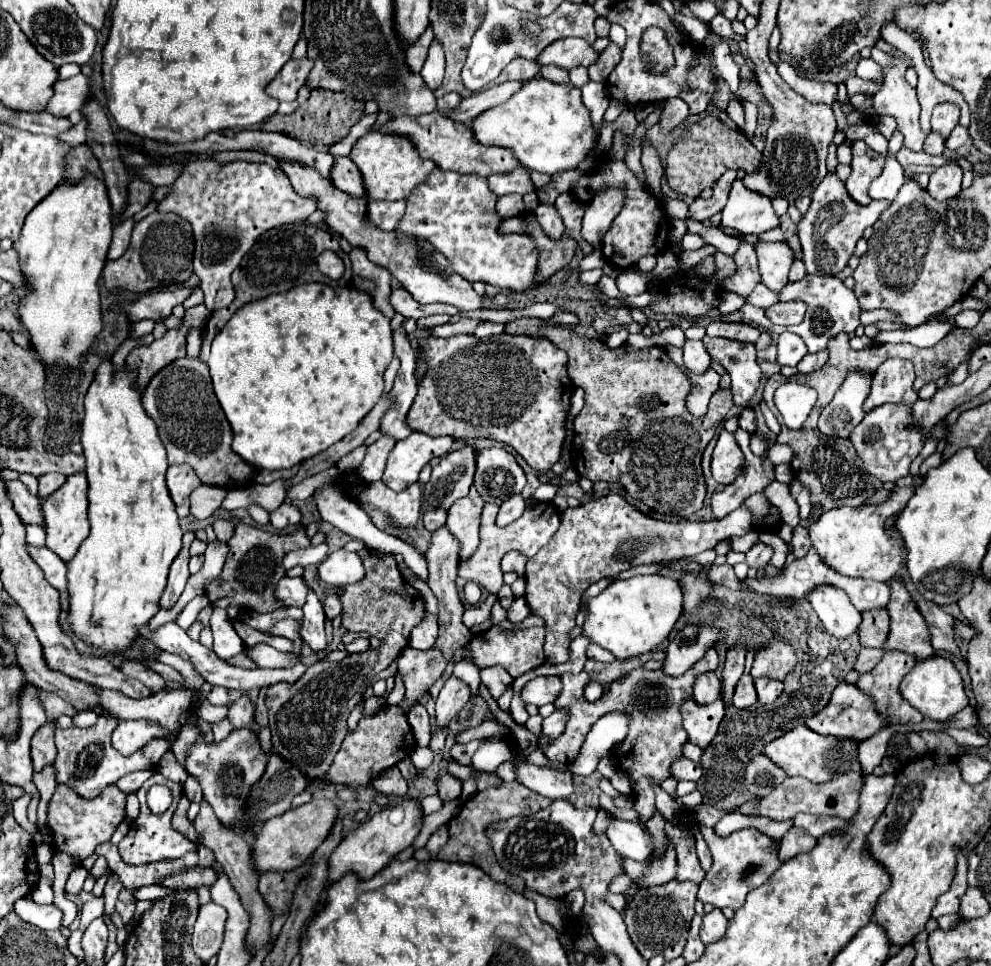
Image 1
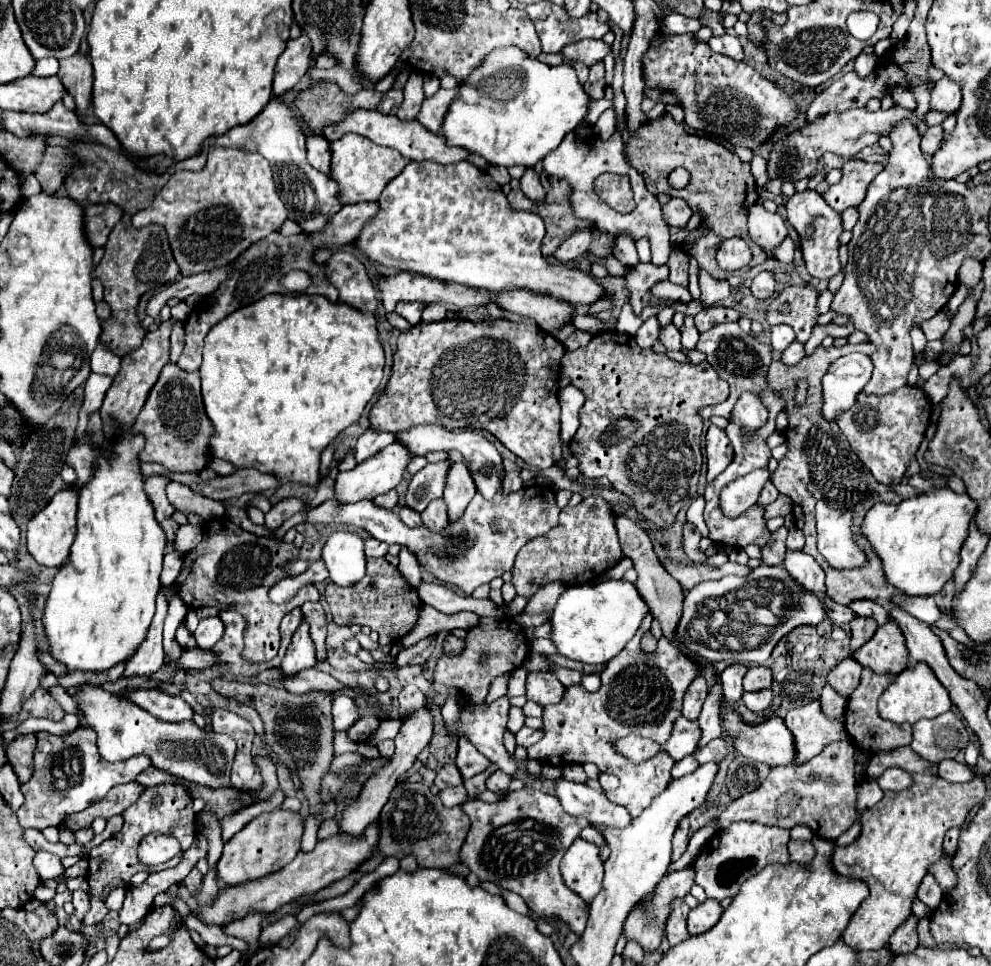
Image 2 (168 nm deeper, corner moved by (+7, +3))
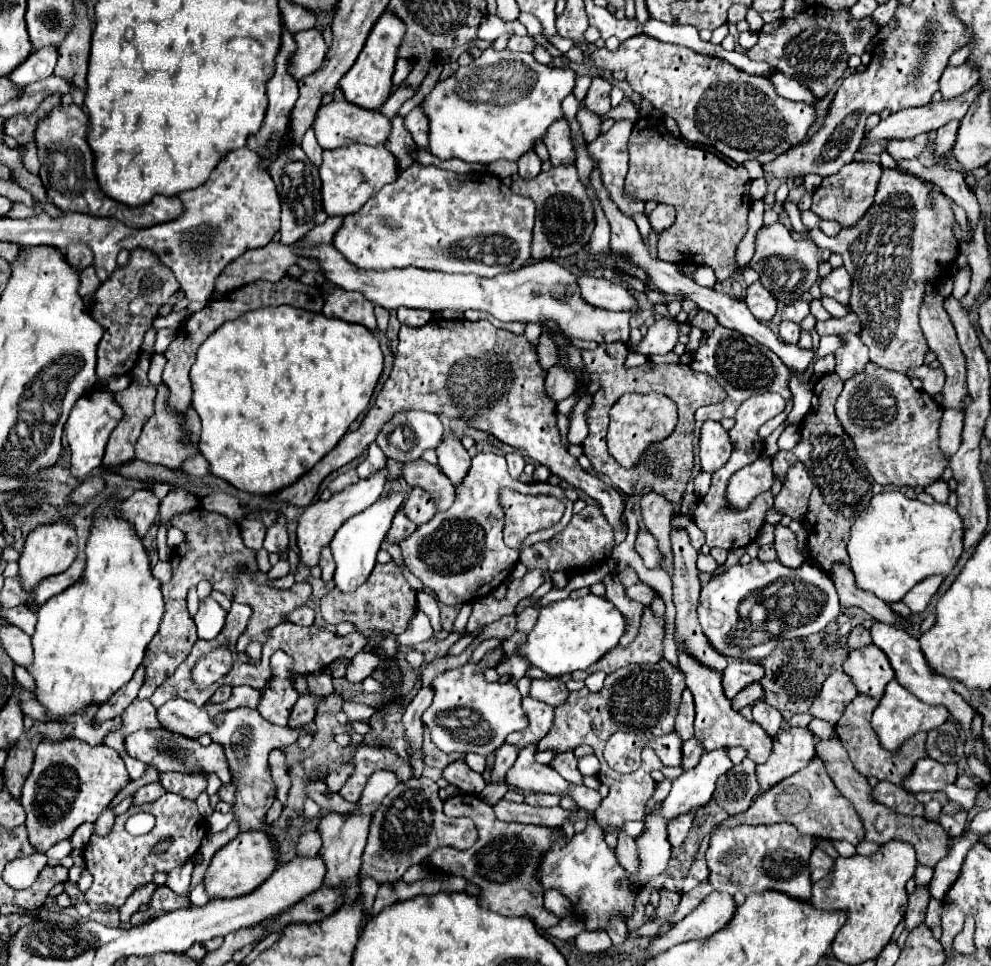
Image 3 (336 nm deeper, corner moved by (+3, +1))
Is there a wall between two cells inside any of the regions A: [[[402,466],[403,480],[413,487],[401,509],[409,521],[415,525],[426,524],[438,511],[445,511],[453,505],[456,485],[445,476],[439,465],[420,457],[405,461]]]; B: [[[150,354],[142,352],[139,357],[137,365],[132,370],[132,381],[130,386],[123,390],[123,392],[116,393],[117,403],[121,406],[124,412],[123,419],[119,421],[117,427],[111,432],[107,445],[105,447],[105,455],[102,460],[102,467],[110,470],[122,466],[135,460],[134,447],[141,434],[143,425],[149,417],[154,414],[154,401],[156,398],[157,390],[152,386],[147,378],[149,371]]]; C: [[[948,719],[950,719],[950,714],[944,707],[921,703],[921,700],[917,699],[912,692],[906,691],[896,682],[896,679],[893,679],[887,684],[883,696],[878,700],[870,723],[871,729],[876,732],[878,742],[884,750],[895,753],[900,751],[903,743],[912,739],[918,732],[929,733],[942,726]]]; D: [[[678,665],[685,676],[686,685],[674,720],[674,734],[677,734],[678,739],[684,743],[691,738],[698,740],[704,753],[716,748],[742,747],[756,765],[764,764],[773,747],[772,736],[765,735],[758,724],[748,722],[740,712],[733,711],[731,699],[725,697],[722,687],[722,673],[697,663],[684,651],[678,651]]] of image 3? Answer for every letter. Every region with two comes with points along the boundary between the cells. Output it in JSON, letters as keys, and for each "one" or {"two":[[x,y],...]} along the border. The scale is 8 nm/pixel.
{"A":{"two":[[413,487],[417,486],[426,491],[434,499],[438,510]]},"B":"one","C":"one","D":{"two":[[686,689],[692,694],[695,714],[693,721],[694,737]]}}

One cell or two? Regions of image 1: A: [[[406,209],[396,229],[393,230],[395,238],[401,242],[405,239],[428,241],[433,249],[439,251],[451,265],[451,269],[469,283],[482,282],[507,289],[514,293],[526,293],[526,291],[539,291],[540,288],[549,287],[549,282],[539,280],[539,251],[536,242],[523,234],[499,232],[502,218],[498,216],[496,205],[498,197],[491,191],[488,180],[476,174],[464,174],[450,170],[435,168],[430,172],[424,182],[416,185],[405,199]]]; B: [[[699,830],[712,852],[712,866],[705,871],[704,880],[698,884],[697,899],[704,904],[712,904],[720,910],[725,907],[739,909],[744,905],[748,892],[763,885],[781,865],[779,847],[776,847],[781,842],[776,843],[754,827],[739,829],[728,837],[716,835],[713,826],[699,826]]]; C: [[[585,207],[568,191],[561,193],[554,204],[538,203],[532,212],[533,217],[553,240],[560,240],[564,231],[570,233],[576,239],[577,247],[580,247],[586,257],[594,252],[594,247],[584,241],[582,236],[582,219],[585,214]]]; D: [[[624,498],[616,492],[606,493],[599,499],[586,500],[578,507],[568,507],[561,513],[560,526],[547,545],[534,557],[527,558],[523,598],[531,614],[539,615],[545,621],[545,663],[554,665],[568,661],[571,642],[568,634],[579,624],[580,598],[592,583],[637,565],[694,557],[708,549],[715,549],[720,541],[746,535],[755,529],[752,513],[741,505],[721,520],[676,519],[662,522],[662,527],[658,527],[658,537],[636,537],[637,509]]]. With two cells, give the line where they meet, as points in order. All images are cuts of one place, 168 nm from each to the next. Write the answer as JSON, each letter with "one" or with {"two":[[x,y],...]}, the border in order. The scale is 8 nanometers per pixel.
{"A":"one","B":"one","C":{"two":[[554,204],[553,206],[559,214],[564,230]]},"D":"one"}

